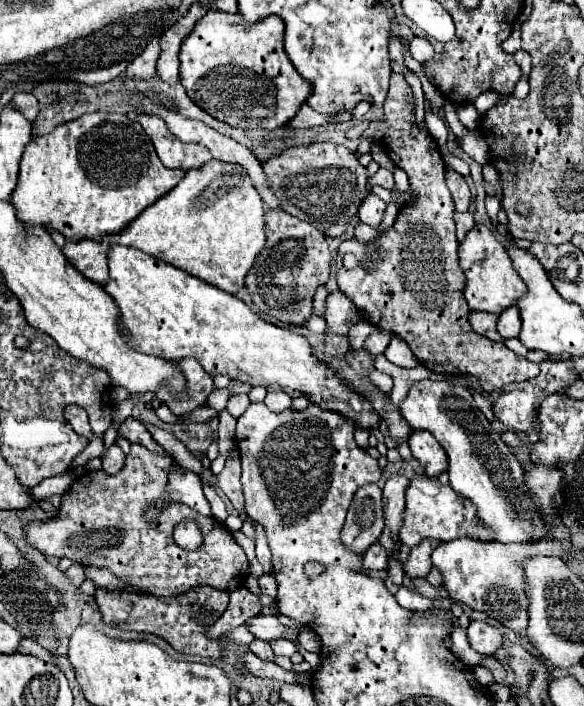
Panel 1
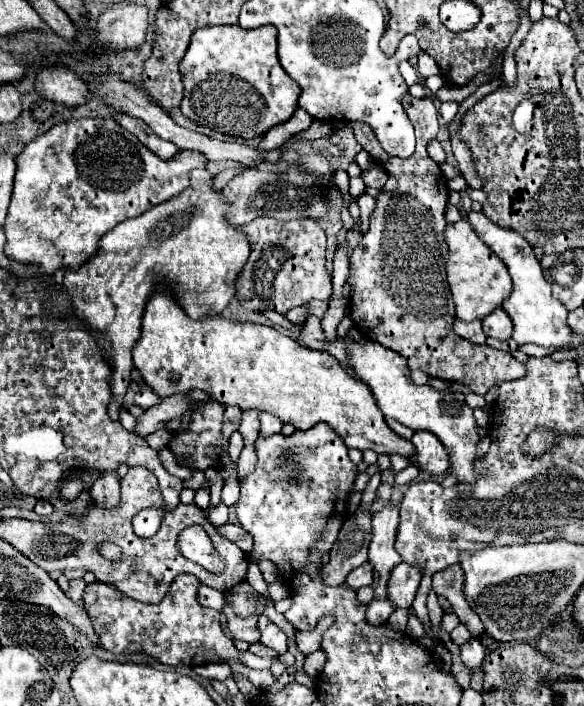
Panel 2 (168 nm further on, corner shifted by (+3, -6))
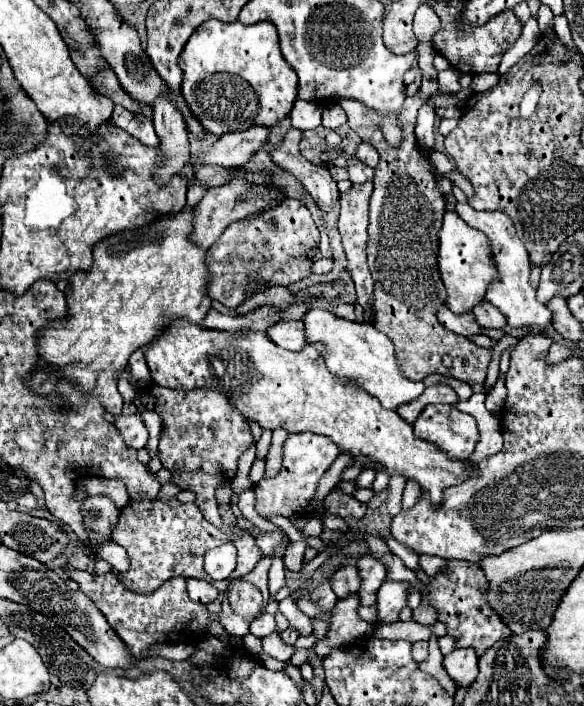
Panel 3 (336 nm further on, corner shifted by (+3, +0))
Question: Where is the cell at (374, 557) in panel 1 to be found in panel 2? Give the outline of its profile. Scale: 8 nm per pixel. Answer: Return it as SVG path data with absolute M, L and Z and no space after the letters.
M364 563L360 567L356 567L354 571L350 571L350 575L344 579L344 585L358 591L360 587L364 585L370 585L372 583L372 565L370 563Z

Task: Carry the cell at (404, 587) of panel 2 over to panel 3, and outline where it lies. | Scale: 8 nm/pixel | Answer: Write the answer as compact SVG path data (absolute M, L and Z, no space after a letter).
M386 579L384 585L378 591L378 621L390 623L398 621L400 611L408 605L408 587L404 581L392 581Z

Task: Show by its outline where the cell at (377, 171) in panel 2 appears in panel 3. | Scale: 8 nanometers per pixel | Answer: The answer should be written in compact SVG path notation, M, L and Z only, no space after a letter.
M368 143L358 145L356 157L358 157L364 165L368 165L368 167L372 167L372 169L376 169L376 165L378 165L378 151L376 151L372 145L368 145Z

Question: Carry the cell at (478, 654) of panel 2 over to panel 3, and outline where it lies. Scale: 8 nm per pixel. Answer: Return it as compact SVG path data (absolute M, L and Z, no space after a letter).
M454 649L444 657L444 669L458 687L468 687L478 677L476 649Z

